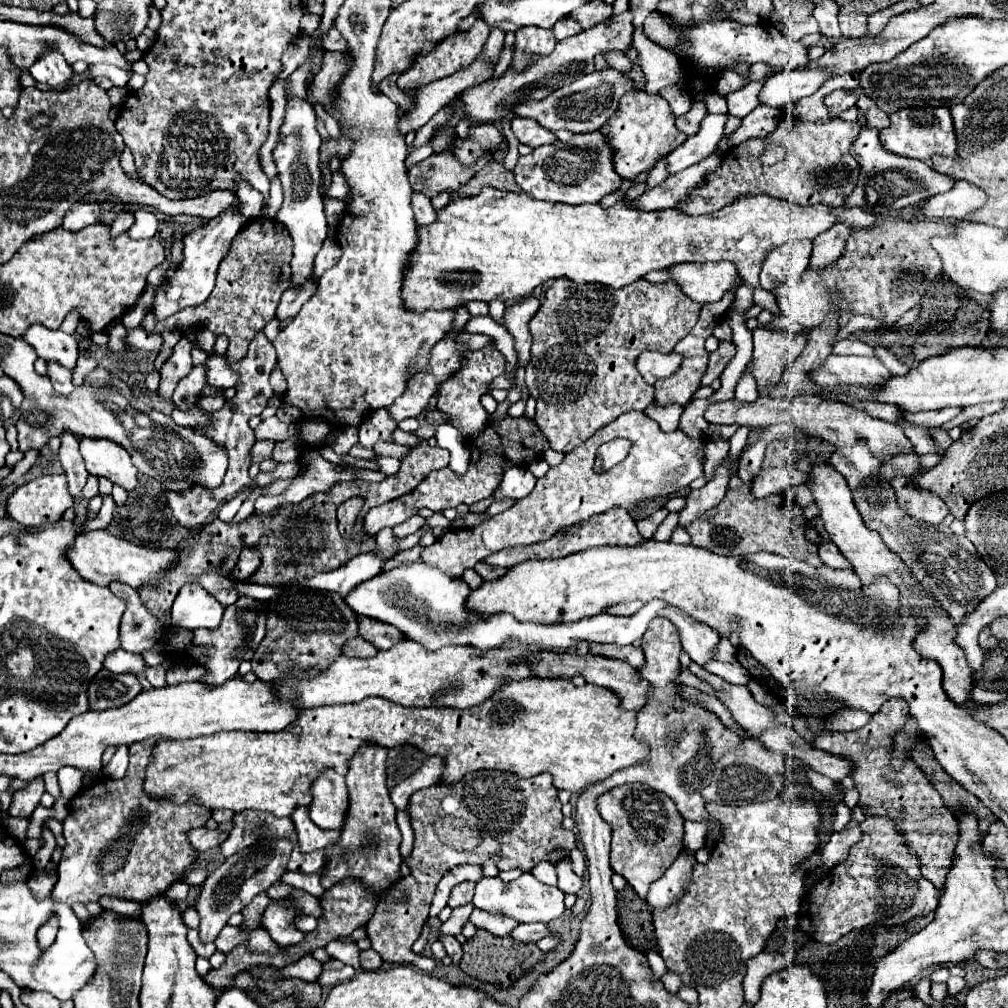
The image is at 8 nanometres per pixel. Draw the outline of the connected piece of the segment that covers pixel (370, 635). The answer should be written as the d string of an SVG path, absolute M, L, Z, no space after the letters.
M358 617L358 635L370 641L376 649L390 649L402 639L402 633L398 633L394 625L386 625L384 621L374 621L370 617Z

